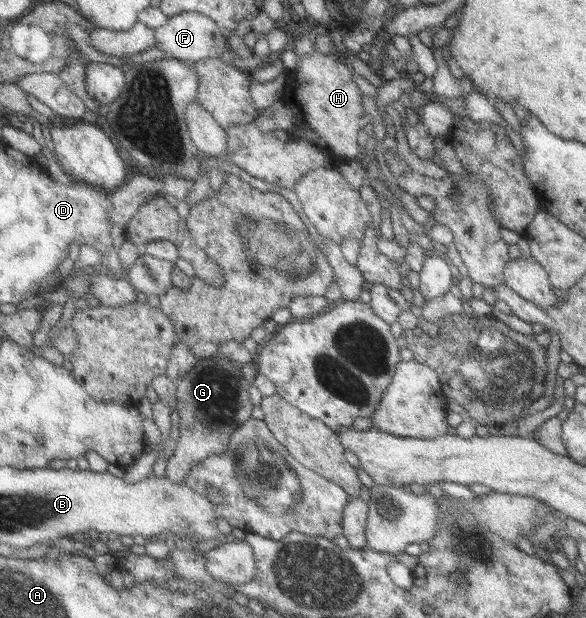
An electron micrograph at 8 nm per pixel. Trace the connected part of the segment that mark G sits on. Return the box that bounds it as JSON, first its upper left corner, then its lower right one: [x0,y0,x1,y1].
[165,355,255,483]

